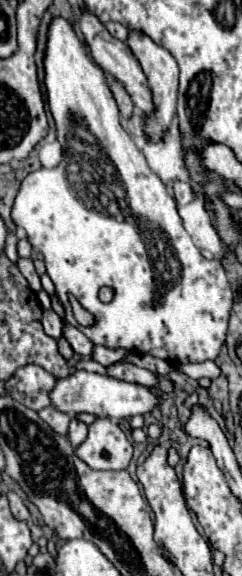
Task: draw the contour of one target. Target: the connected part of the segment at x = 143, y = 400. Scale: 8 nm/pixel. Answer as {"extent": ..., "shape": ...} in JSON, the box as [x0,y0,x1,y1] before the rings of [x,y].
{"extent":[50,370,160,420],"shape":[[[76,370],[74,374],[56,380],[56,386],[50,392],[50,402],[56,410],[70,414],[70,416],[90,412],[90,414],[96,414],[98,418],[122,420],[122,418],[130,418],[134,414],[152,412],[160,400],[158,400],[158,396],[154,396],[148,388],[144,388],[140,384],[128,384],[128,382],[122,382],[122,380],[116,380],[110,376]]]}

